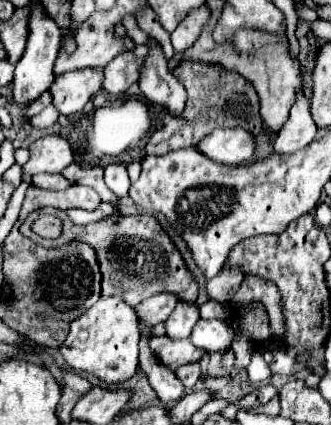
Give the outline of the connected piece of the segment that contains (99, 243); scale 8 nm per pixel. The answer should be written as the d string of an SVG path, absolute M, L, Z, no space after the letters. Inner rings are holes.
M44 207L28 215L20 227L20 232L24 237L29 238L34 235L31 232L31 225L36 222L40 212L42 214L52 214L62 220L62 236L58 240L46 240L40 238L40 246L44 248L54 248L54 246L64 246L68 242L86 242L96 248L98 252L98 262L102 268L102 296L122 296L130 306L138 306L144 298L150 298L158 292L172 292L178 296L182 302L194 302L198 298L198 282L194 280L192 272L188 270L182 254L178 252L176 244L170 240L170 236L164 232L160 222L154 216L148 214L138 214L138 216L126 216L122 218L120 214L92 222L86 226L74 224L64 210L56 210L52 207Z

